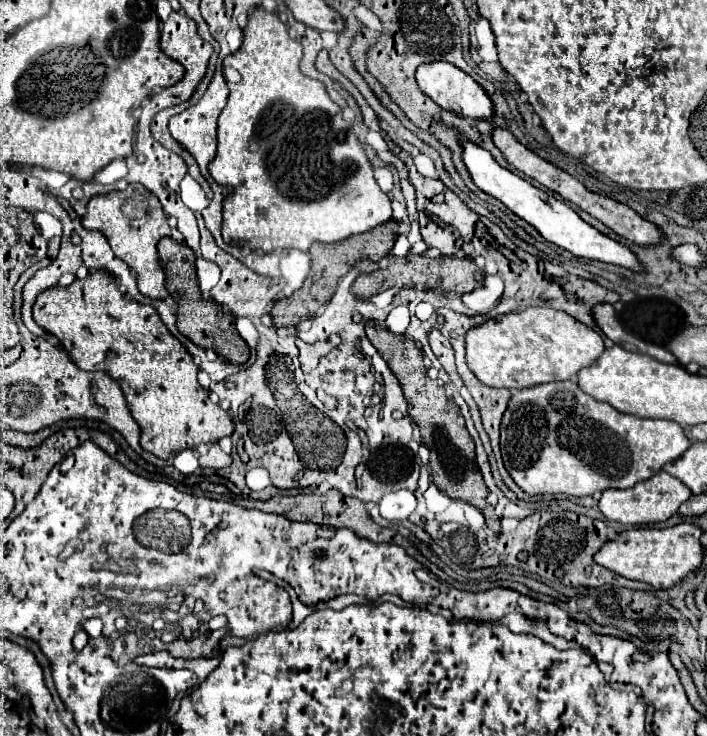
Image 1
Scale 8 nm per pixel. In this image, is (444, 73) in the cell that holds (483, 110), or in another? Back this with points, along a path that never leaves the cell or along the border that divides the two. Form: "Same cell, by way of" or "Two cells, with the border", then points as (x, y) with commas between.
Same cell, by way of (465, 93)

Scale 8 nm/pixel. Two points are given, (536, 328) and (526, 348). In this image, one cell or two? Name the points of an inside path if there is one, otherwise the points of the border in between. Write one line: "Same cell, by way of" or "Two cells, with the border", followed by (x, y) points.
Same cell, by way of (529, 328), (523, 341)

